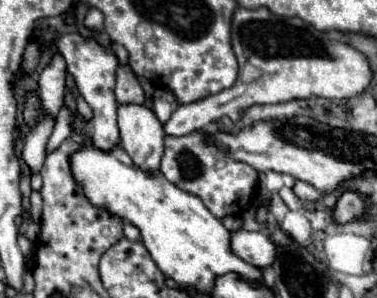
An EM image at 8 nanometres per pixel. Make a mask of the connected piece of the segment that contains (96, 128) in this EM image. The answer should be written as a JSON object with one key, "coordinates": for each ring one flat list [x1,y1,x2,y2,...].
{"coordinates":[[78,31,58,37,56,47,66,59,68,73,74,77,78,93,92,107,92,135,90,135,92,145,100,151,112,151,114,147,120,145,120,133,118,133,118,123,116,123,118,105,114,97,116,67,120,65,118,57,112,53,110,45,102,45,98,43,98,39,86,39]]}

